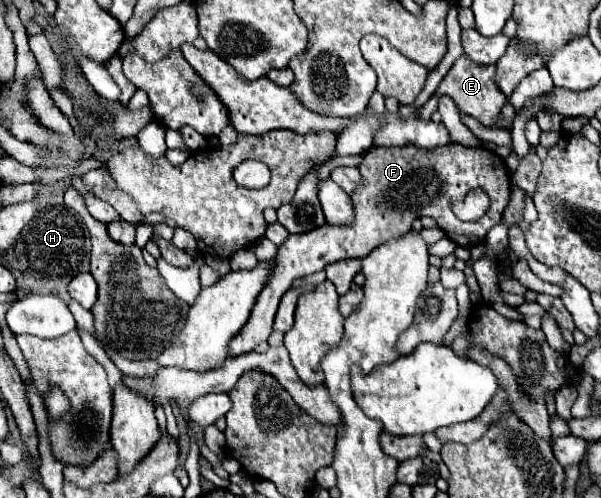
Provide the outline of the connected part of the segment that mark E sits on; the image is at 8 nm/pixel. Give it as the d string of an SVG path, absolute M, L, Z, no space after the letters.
M463 54L461 58L455 60L449 74L439 84L439 92L449 94L455 100L459 112L477 118L479 122L483 122L483 126L491 126L495 122L495 116L499 116L503 104L507 102L503 92L499 92L499 88L495 86L493 74L495 74L495 66L475 66L475 62L471 62Z

